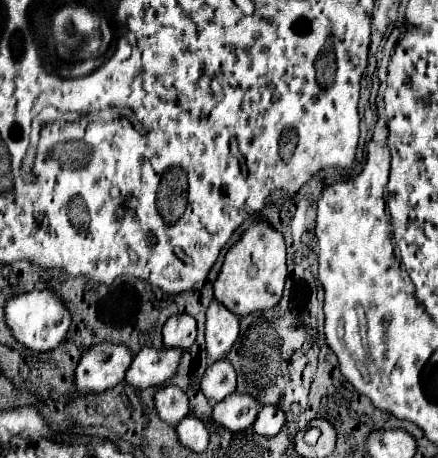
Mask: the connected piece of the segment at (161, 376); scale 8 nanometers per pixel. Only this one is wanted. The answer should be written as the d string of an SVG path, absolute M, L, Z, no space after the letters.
M141 348L139 354L133 356L133 362L125 372L125 384L135 390L161 386L175 374L181 356L183 354L179 350Z

